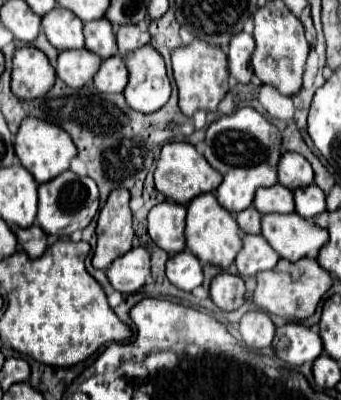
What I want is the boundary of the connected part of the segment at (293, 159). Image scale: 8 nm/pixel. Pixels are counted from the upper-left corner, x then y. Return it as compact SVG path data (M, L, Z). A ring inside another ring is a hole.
M284 152L278 162L278 182L290 190L310 186L314 182L310 162L298 152Z

